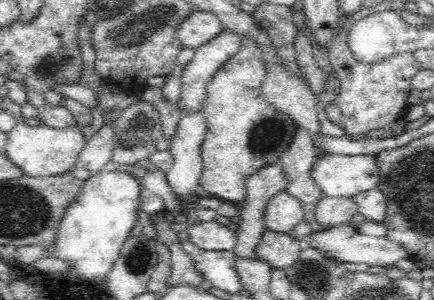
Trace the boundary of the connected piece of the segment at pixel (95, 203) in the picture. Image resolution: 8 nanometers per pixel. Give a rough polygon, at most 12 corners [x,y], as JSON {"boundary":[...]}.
{"boundary":[[141,179],[84,181],[47,256],[105,282],[136,226]]}

